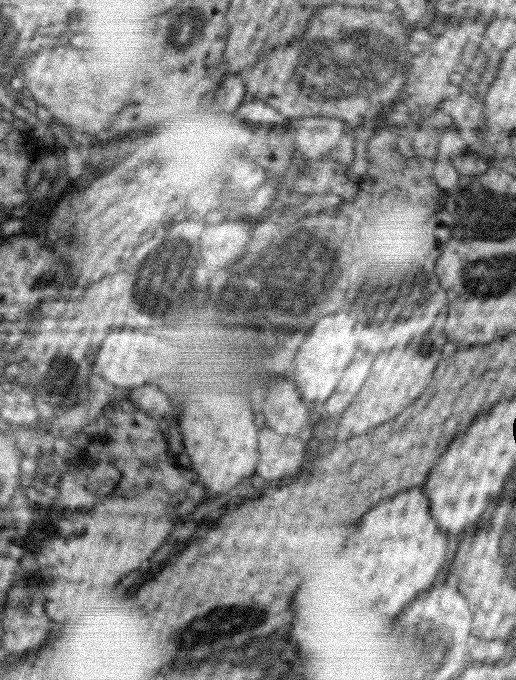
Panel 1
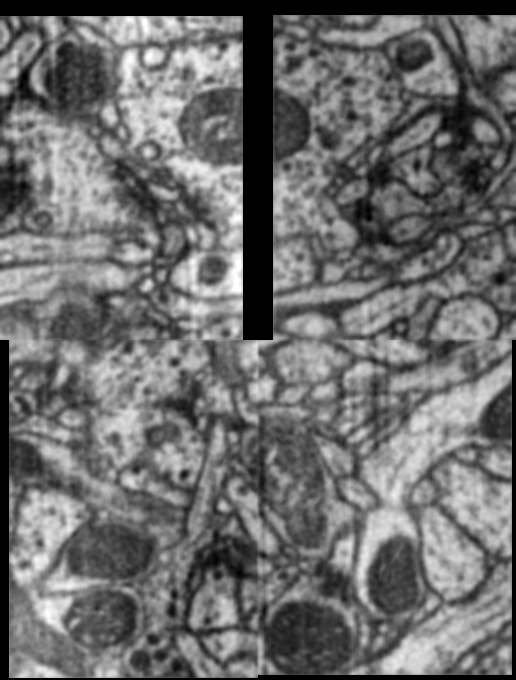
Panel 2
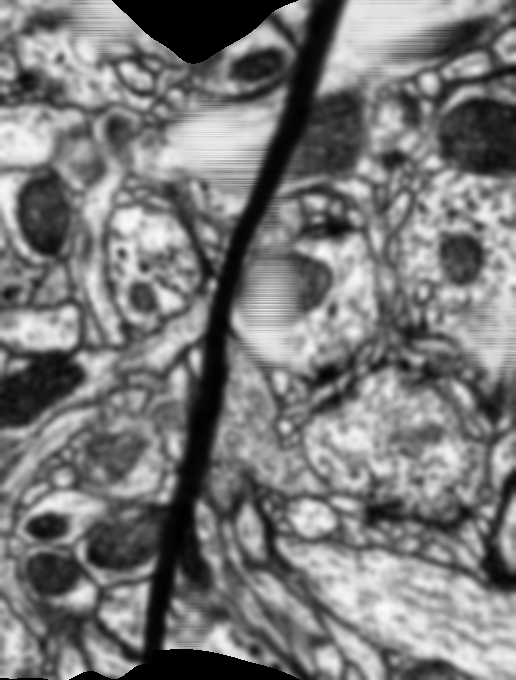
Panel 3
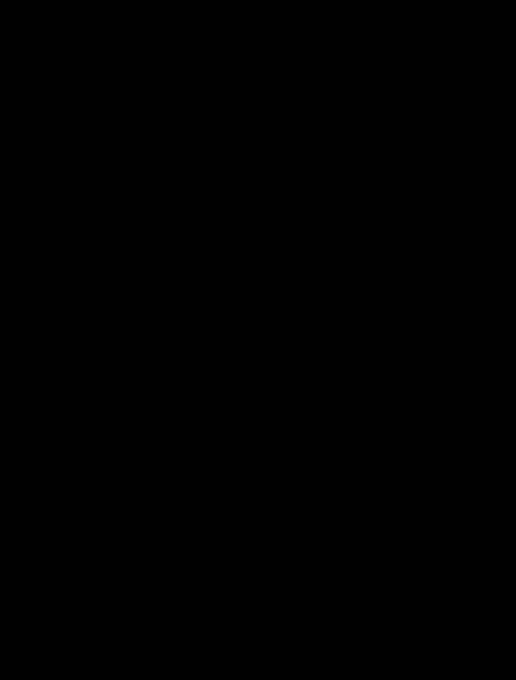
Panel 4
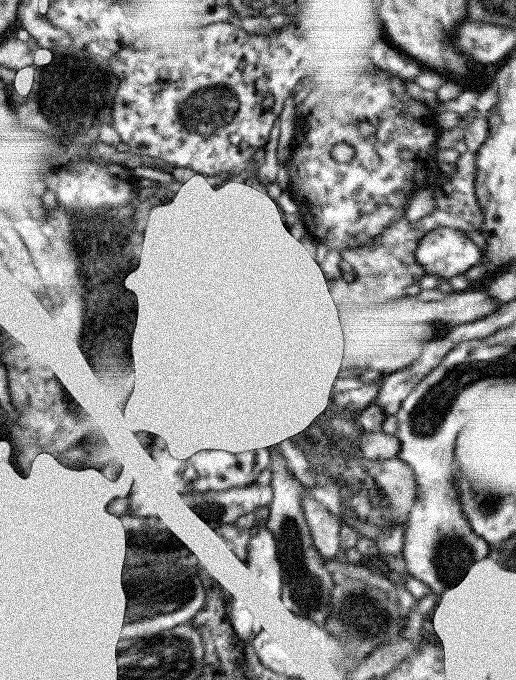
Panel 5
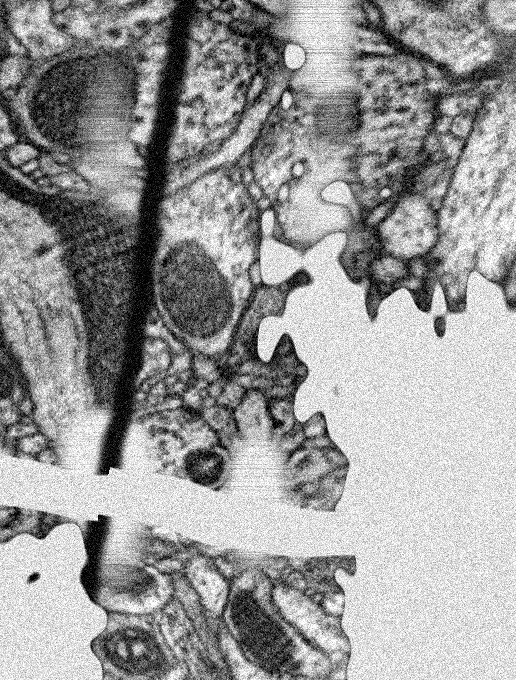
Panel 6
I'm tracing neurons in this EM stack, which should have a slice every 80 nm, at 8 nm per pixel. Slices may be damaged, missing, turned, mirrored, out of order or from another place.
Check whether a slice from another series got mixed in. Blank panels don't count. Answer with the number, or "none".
1

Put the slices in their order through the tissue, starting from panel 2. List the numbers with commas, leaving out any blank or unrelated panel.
2, 5, 3, 6

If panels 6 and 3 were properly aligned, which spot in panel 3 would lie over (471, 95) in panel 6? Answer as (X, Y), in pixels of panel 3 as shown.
(463, 554)

